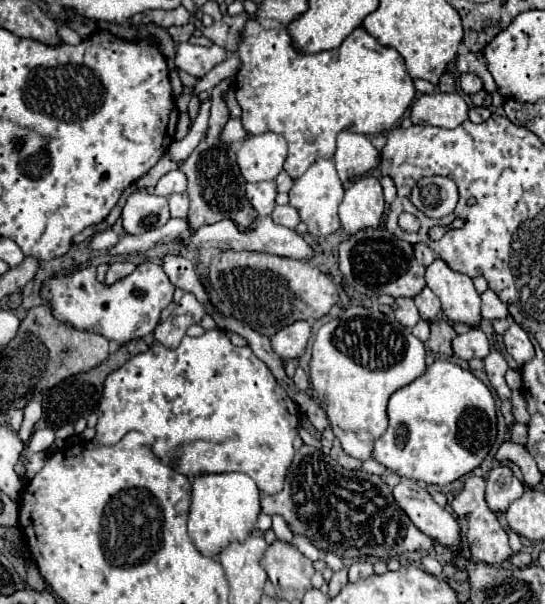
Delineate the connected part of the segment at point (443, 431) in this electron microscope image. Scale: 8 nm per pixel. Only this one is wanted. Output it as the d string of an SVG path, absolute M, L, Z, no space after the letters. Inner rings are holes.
M435 361L413 383L397 389L387 407L405 411L413 425L405 429L389 429L401 431L401 435L387 435L389 431L385 431L375 441L373 457L399 477L425 481L429 485L449 485L479 467L497 437L497 407L491 391L471 371L449 361ZM381 443L389 443L389 449L395 453L381 457Z

